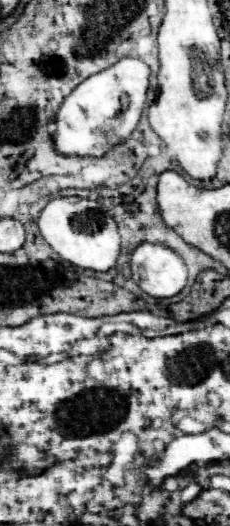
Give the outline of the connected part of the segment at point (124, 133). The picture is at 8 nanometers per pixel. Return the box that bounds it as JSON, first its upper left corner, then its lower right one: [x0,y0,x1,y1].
[52,58,150,158]

